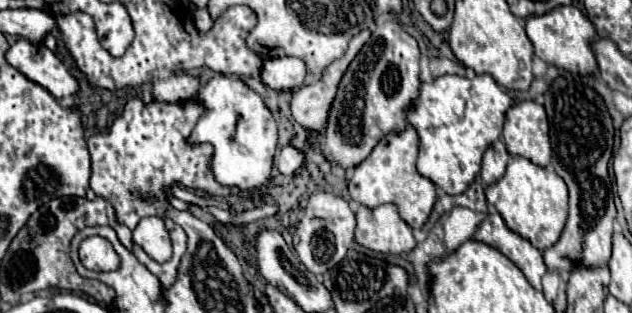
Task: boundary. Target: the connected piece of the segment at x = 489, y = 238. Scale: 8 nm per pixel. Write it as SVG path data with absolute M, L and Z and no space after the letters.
M498 212L488 214L480 222L478 230L474 232L474 240L480 240L480 242L500 250L506 258L510 258L522 270L526 280L536 290L542 290L540 280L546 274L542 252L536 250L528 240L524 240L518 234L510 232Z

